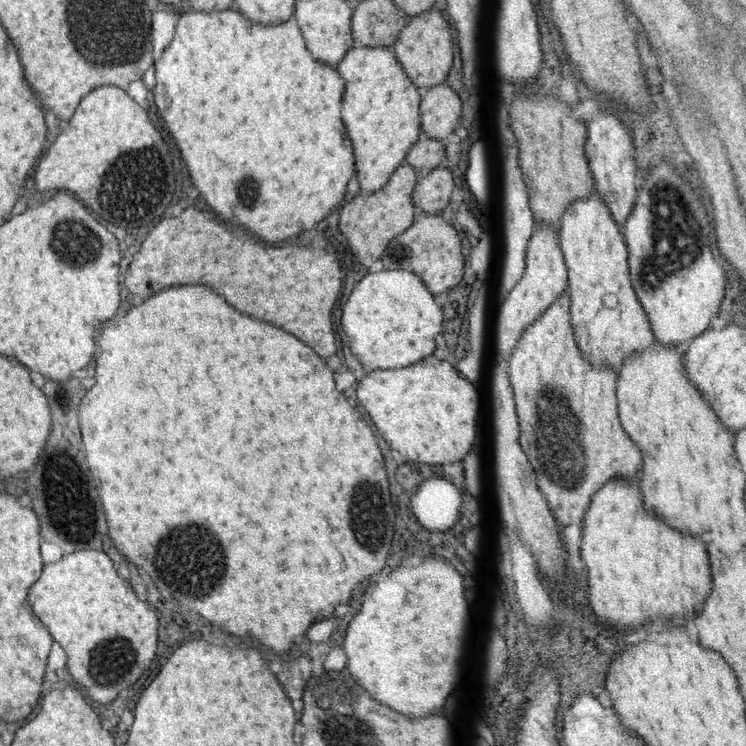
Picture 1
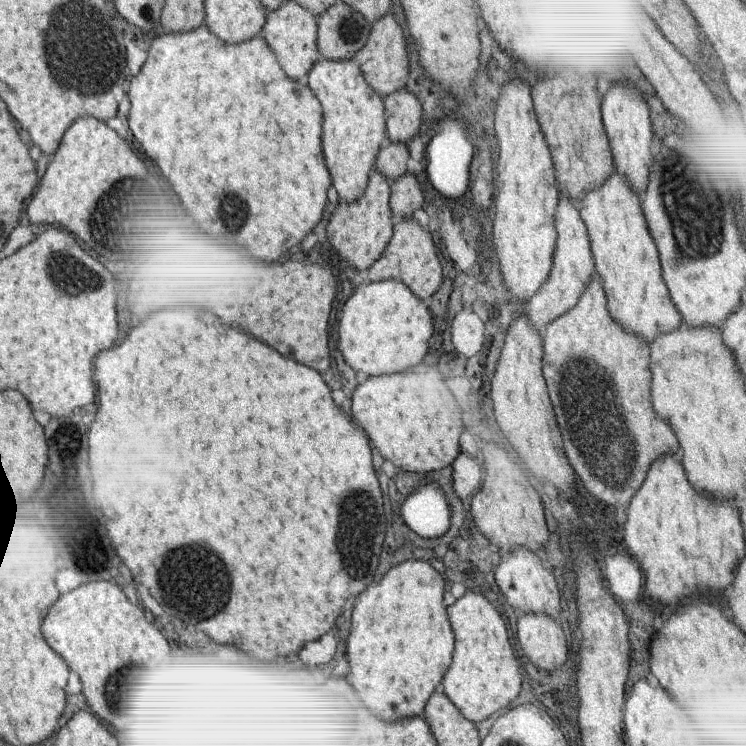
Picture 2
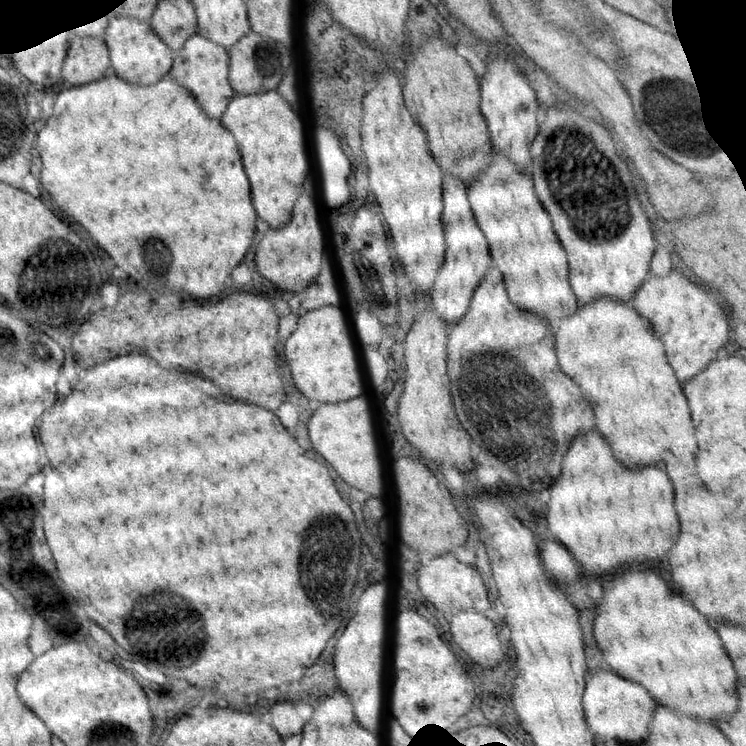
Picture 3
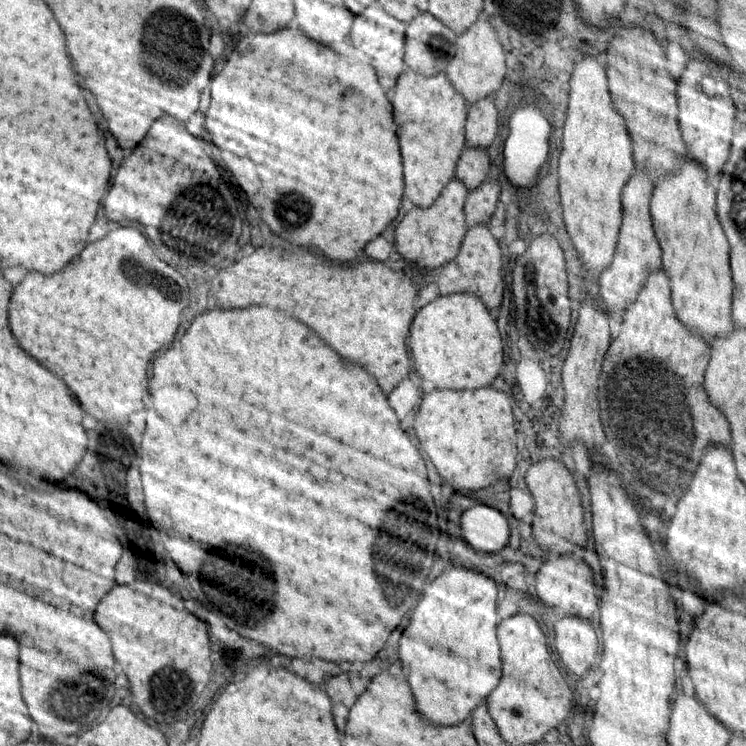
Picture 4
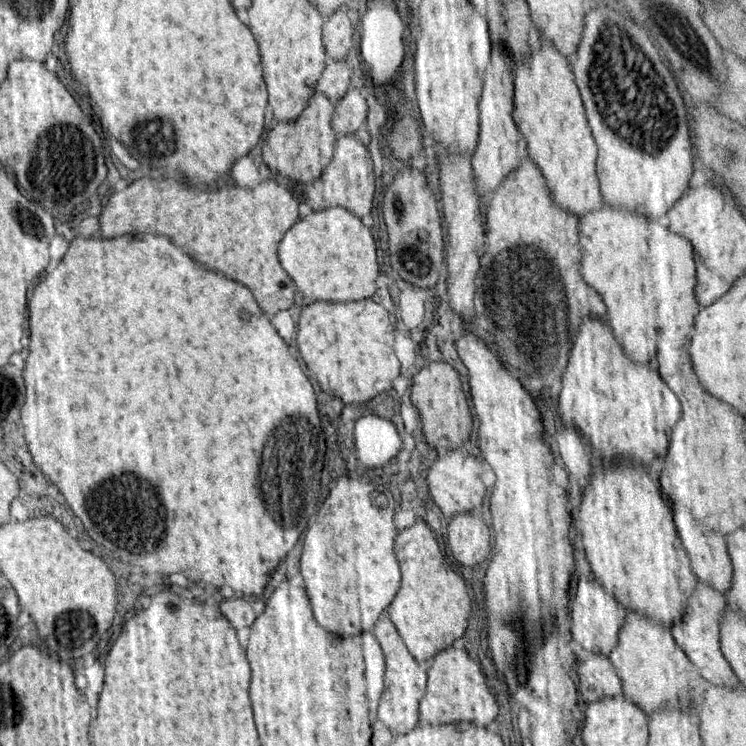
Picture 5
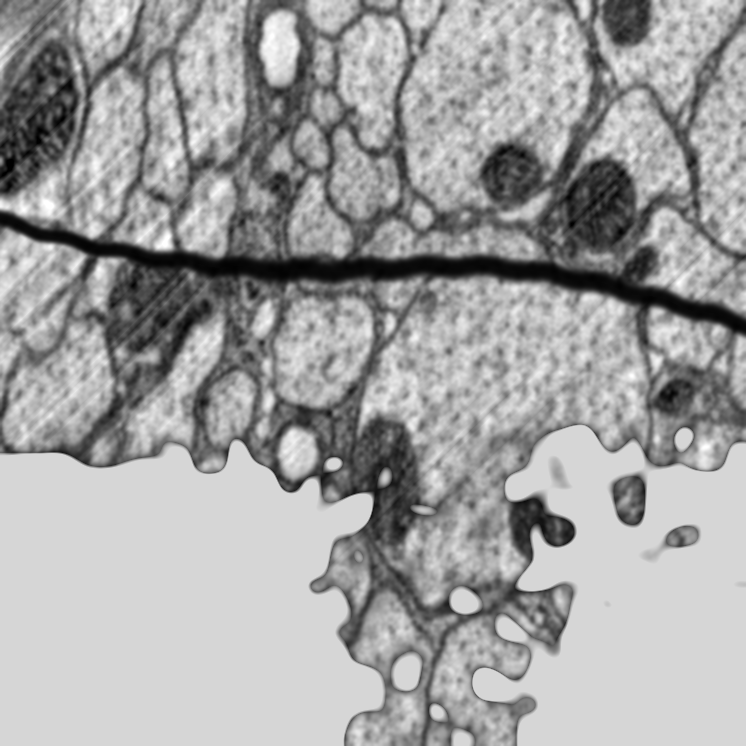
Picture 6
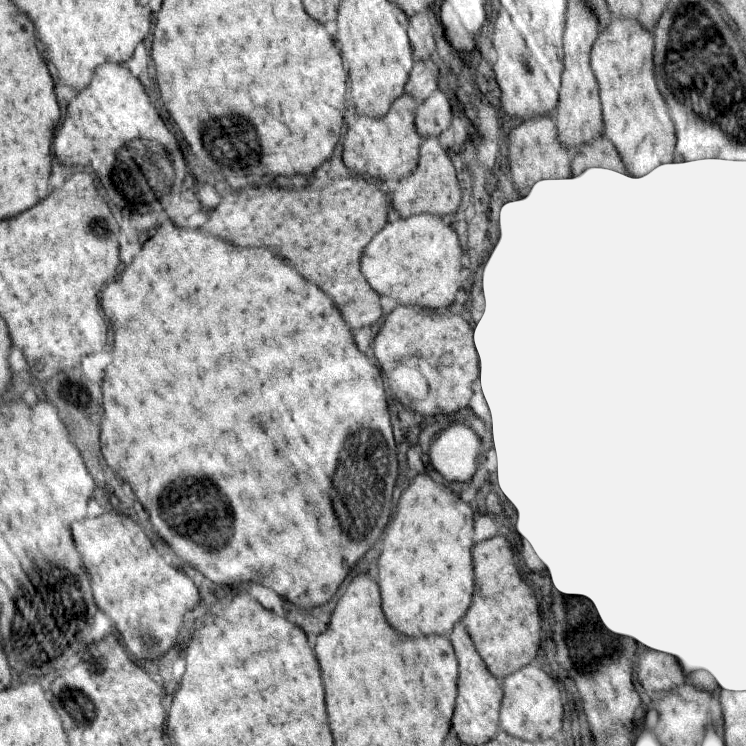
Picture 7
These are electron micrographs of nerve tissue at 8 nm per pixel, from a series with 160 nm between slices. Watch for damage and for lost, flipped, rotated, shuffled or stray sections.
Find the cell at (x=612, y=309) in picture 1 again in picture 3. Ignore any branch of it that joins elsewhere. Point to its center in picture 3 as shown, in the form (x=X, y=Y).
(x=523, y=244)

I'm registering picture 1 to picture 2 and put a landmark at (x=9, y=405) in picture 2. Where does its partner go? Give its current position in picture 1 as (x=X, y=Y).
(x=9, y=358)

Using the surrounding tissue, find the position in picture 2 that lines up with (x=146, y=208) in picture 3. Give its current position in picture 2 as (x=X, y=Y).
(x=227, y=149)

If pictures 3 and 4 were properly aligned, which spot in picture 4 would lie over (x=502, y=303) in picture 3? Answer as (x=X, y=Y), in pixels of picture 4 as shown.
(x=657, y=337)

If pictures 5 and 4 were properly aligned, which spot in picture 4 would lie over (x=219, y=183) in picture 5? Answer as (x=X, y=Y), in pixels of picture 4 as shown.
(x=356, y=248)

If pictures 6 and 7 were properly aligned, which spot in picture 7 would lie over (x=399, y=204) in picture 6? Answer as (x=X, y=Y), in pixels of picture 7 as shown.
(x=343, y=182)

